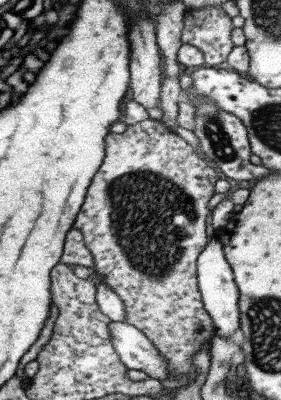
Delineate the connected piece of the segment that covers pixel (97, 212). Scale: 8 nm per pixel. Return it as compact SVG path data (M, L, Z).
M147 118L139 123L127 125L125 131L119 133L119 135L111 132L107 134L104 139L105 147L102 164L91 178L79 213L75 216L73 228L81 232L85 247L92 255L93 268L98 280L112 288L123 302L126 313L125 322L133 325L134 328L140 329L145 334L145 337L149 339L149 343L157 349L159 355L165 358L169 377L179 381L181 377L187 377L188 375L188 380L186 381L190 382L193 380L193 375L195 375L195 366L191 364L190 357L195 355L195 353L199 353L203 343L207 343L215 336L213 324L204 310L196 282L196 259L199 252L207 245L205 219L210 215L207 201L214 194L213 185L218 179L217 175L203 159L199 158L195 150L182 137L171 132L160 120Z

